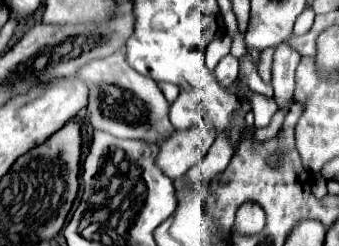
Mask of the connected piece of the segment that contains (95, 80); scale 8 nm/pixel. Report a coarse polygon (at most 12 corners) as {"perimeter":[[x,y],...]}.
{"perimeter":[[122,51],[78,71],[90,125],[120,139],[176,131],[156,81]]}

